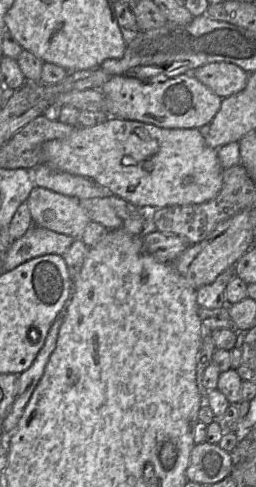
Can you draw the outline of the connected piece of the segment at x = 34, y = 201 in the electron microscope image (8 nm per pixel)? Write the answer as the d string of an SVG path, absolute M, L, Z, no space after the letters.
M34 187L26 200L34 226L80 239L91 222L79 199Z

